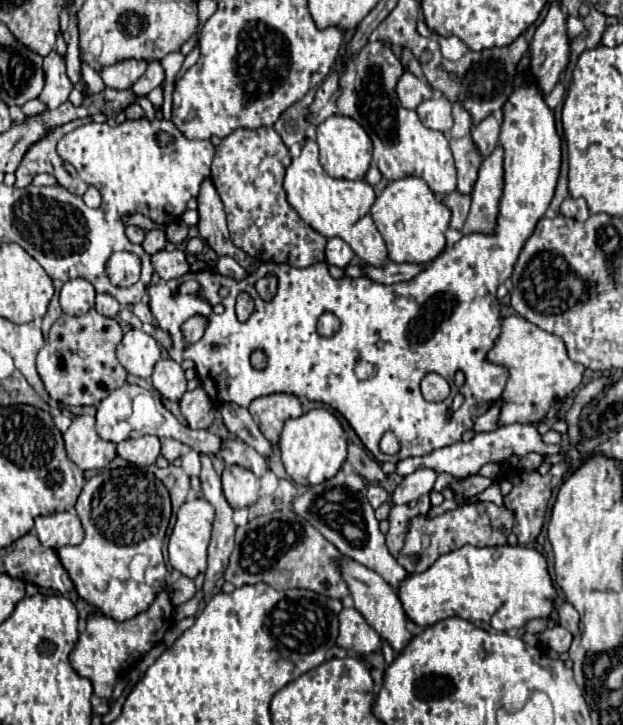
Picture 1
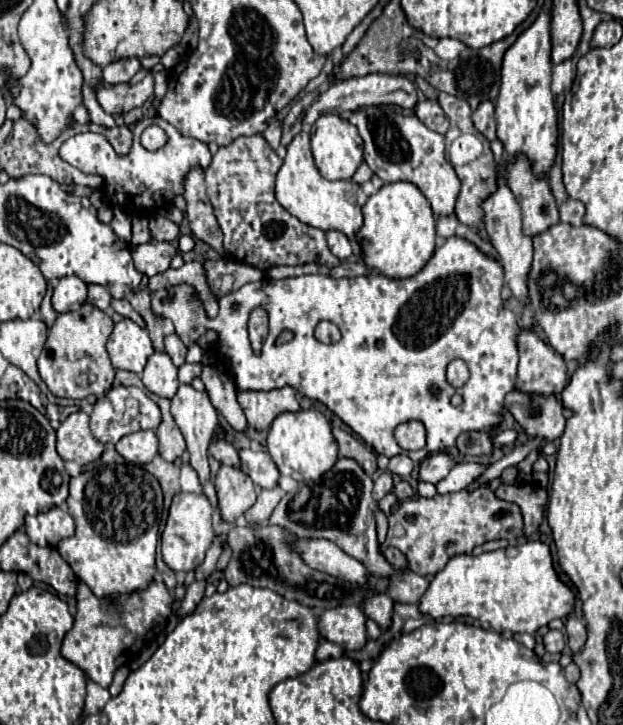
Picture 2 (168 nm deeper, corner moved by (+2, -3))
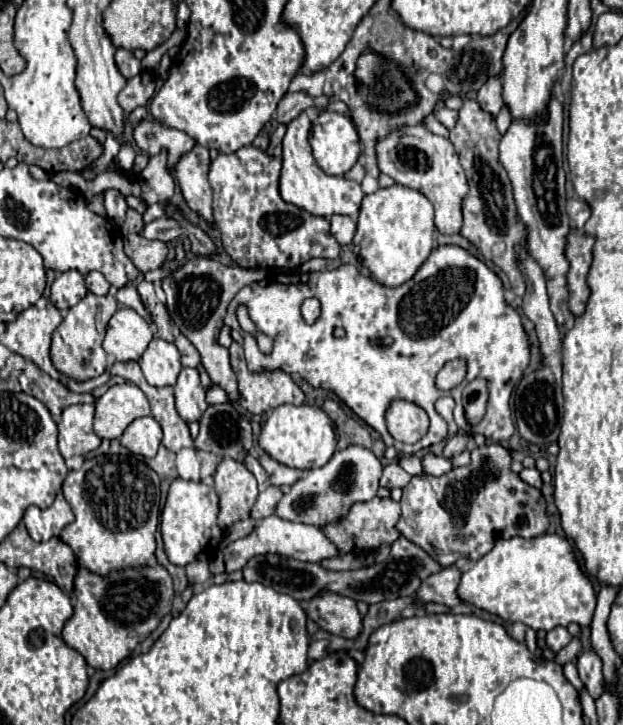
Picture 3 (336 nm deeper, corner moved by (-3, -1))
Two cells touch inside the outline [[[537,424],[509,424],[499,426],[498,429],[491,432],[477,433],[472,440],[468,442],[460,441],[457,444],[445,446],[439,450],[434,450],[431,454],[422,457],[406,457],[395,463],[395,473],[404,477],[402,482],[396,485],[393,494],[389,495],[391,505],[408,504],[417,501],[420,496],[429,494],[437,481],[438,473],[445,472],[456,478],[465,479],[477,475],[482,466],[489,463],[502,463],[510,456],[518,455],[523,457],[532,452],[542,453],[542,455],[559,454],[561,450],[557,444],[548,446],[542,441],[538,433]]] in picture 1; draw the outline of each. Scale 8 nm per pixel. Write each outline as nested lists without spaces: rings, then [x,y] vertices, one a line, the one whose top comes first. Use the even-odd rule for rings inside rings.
[[[509,424],[499,426],[498,429],[491,432],[477,433],[472,440],[468,442],[460,441],[457,444],[445,446],[439,450],[434,450],[431,454],[422,457],[406,457],[395,463],[395,473],[401,477],[406,477],[419,468],[429,468],[437,473],[445,472],[456,478],[465,479],[477,475],[482,466],[489,463],[502,463],[510,456],[518,455],[523,457],[532,452],[542,453],[542,455],[559,454],[561,450],[557,444],[548,446],[542,441],[538,433],[537,424]]]
[[[419,468],[396,485],[393,494],[389,495],[389,502],[391,505],[401,505],[417,501],[422,494],[429,494],[433,490],[438,475],[429,468]]]

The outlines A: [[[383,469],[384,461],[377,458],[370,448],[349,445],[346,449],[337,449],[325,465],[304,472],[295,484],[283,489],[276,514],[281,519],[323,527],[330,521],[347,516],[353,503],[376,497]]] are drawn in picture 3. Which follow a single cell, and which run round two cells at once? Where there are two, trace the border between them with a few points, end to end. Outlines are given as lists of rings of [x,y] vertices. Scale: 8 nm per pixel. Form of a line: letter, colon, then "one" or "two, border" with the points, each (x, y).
A: one

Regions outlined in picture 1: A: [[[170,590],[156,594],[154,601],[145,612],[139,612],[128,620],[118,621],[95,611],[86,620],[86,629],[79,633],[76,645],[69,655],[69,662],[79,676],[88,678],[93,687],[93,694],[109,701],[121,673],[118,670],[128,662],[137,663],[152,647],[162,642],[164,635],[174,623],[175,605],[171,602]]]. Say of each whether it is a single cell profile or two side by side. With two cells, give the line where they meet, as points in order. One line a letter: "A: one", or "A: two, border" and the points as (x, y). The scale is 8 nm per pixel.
A: one

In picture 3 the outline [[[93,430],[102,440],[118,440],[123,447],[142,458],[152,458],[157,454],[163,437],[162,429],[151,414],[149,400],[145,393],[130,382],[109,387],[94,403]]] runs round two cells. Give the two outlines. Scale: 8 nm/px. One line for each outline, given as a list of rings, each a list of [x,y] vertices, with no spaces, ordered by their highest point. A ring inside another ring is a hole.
[[[130,382],[109,387],[94,403],[93,430],[102,440],[118,440],[134,419],[151,414],[145,393]]]
[[[152,414],[134,419],[118,441],[123,447],[142,458],[152,458],[161,446],[163,433]]]

